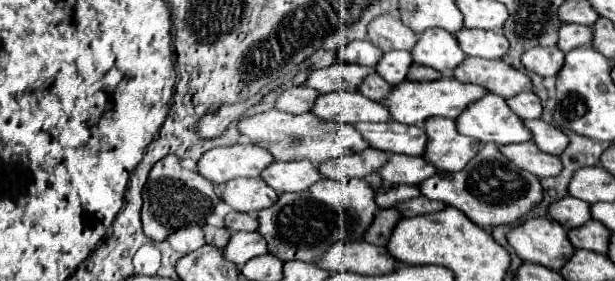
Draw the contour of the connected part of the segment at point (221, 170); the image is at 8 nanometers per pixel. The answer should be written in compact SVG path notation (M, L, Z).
M236 144L204 152L198 160L198 172L214 184L224 184L232 178L258 178L272 162L274 156L266 148L256 144Z

